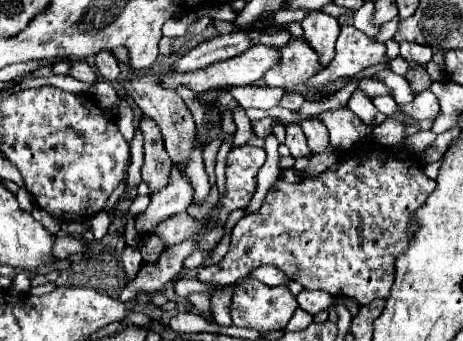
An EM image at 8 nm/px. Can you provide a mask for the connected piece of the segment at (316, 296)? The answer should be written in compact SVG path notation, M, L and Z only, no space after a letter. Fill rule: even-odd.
M302 290L298 296L298 308L306 310L308 314L318 314L322 310L328 310L328 306L332 304L332 296L324 294L324 292L312 292L312 290Z

